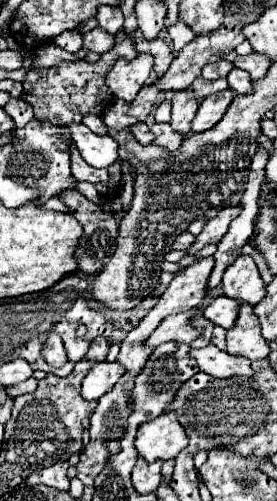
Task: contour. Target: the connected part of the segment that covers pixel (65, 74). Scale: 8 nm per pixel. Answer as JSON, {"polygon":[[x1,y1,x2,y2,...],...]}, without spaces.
{"polygon":[[123,35,123,41,117,41,114,47,101,55,101,58,94,63,87,61,75,61,75,63,59,63,49,69,35,67,31,69,23,79,23,99,33,107,37,119,49,119,55,125,69,125,69,123,81,123,85,113,97,113,111,103,113,93,105,85,105,75,111,69,116,60,123,58,131,61,137,57,133,39]]}

